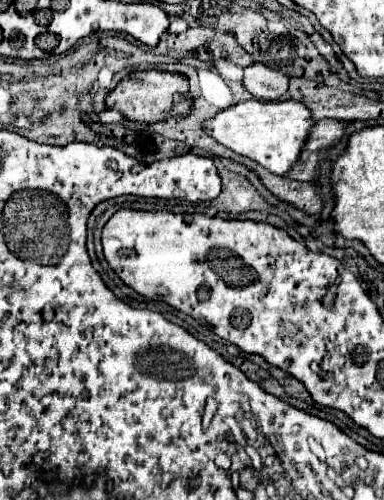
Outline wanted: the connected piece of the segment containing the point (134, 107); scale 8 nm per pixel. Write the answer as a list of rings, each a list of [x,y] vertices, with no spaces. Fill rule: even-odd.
[[[161,70],[131,72],[105,98],[105,106],[109,110],[117,110],[127,120],[141,124],[151,124],[157,120],[165,120],[169,116],[183,116],[185,112],[189,112],[189,104],[189,80],[181,74]]]

